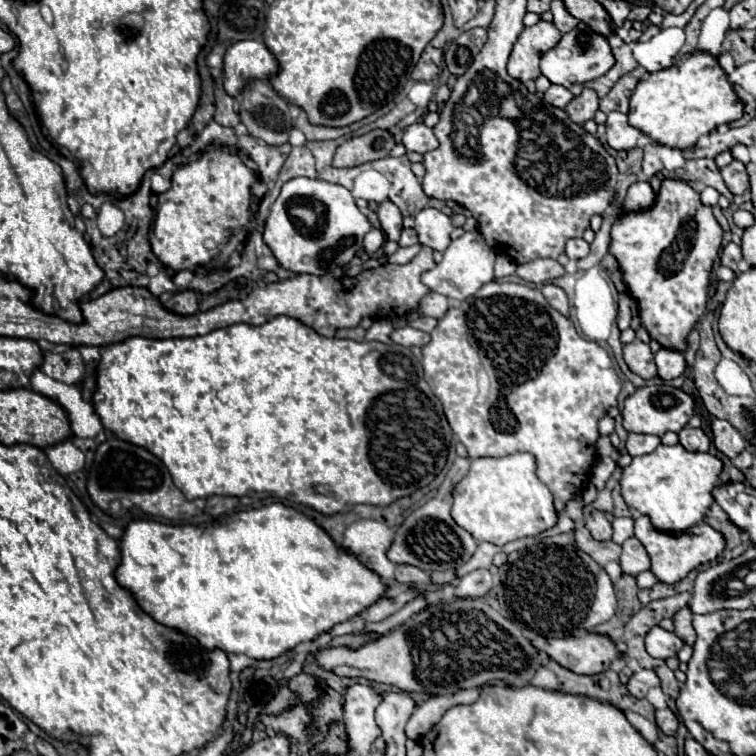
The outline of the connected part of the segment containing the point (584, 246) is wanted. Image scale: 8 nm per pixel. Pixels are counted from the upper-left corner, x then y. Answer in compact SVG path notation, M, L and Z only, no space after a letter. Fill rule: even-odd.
M572 238L572 240L566 242L566 254L568 254L568 258L580 260L580 258L584 258L588 252L590 252L590 246L588 246L588 242L582 240L582 238Z

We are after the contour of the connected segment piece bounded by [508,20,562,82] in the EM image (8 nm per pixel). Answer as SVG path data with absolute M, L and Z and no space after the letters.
M540 20L536 26L524 28L518 36L508 60L508 74L520 82L540 76L540 58L560 42L562 34L552 22Z

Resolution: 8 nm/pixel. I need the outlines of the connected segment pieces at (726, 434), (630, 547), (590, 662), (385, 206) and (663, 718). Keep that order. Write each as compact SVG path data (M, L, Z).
M712 418L712 432L714 432L716 448L720 452L724 452L728 458L734 458L738 452L742 452L746 448L746 440L728 420Z
M628 538L622 544L620 568L624 574L630 574L630 576L638 576L640 572L650 568L650 558L648 558L644 546L638 542L638 538Z
M586 634L582 638L536 638L530 642L576 674L600 674L618 658L616 644L602 634Z
M390 200L382 202L380 208L378 208L378 218L380 218L380 224L382 224L386 238L398 240L400 232L402 232L402 214L400 214L398 206L392 204Z
M670 708L656 710L656 724L668 736L674 736L676 730L678 730L678 718L676 718L676 714Z

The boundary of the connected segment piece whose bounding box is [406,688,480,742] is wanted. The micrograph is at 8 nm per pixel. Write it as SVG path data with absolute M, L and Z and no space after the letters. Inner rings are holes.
M472 688L472 690L460 690L450 696L428 698L410 716L410 720L406 724L406 736L418 742L422 738L422 734L426 734L426 730L430 730L430 726L434 726L434 722L438 722L438 718L442 718L442 714L448 708L458 706L458 704L470 704L470 702L478 700L478 694L480 694L480 688Z

